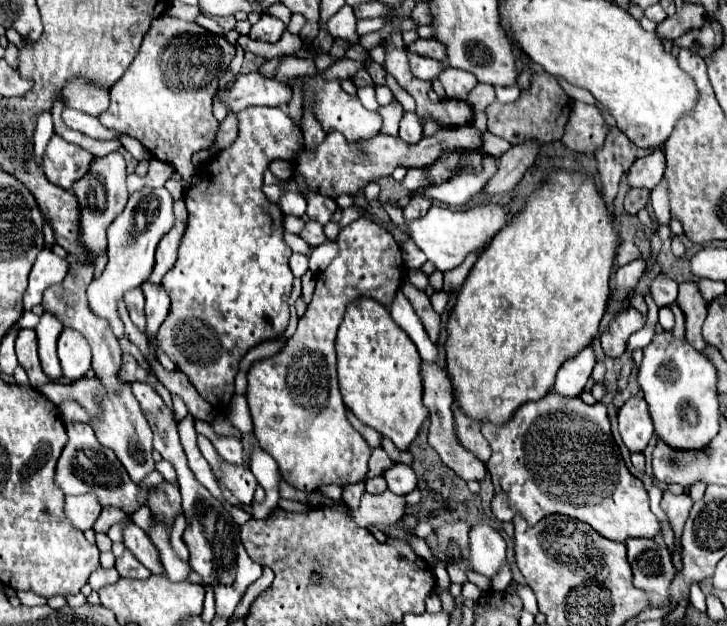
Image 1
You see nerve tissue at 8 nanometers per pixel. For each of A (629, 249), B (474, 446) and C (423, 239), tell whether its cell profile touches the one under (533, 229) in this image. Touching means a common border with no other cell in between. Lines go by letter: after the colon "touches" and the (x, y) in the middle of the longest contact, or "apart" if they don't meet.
A: touches (616, 253)
B: touches (467, 414)
C: touches (500, 230)

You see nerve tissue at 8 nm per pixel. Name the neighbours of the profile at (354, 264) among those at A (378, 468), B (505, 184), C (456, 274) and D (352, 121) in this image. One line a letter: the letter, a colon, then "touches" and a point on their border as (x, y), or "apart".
A: touches (367, 463)
B: apart
C: apart
D: apart

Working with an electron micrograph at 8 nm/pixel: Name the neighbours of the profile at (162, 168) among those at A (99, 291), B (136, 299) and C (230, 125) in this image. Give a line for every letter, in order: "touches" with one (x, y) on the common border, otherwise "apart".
A: touches (146, 187)
B: apart
C: apart

